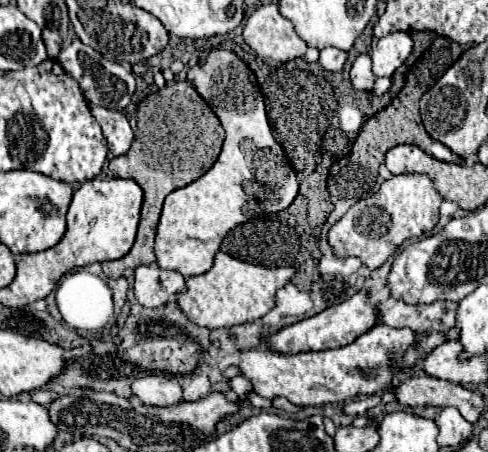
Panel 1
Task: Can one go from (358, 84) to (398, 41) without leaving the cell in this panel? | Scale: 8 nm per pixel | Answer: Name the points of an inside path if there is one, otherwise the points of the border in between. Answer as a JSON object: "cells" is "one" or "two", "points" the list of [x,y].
{"cells":"two","points":[[369,53],[372,58],[373,74],[376,76],[376,78]]}

